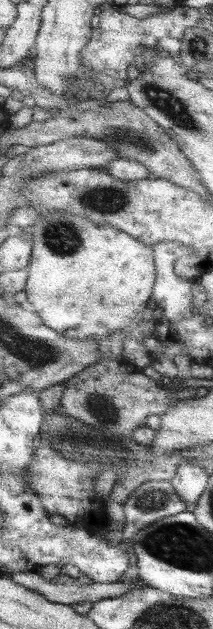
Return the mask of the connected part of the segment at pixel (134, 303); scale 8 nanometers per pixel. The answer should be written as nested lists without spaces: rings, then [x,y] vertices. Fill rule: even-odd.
[[[66,210],[37,218],[28,230],[33,234],[34,247],[25,290],[27,306],[33,309],[47,326],[67,338],[96,340],[102,348],[109,346],[109,338],[113,332],[122,330],[126,334],[121,350],[123,359],[141,370],[151,365],[158,356],[145,346],[147,334],[143,330],[143,314],[147,310],[147,302],[154,296],[157,278],[154,247],[147,246],[110,224],[99,226],[89,218],[75,216]]]

